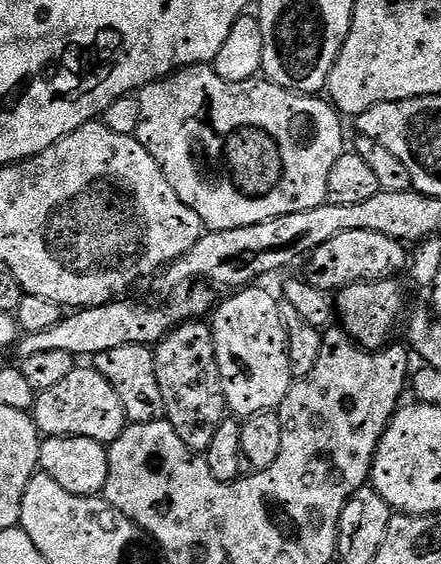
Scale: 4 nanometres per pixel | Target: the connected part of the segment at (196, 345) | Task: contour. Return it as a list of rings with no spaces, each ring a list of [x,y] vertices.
[[[203,321],[180,323],[159,343],[154,344],[155,368],[157,369],[157,385],[161,385],[161,397],[165,397],[167,422],[177,429],[177,437],[189,445],[189,449],[205,453],[217,429],[221,429],[223,420],[228,418],[229,408],[225,401],[225,389],[221,381],[221,369],[217,365],[217,353],[213,345],[213,333],[210,326]]]

